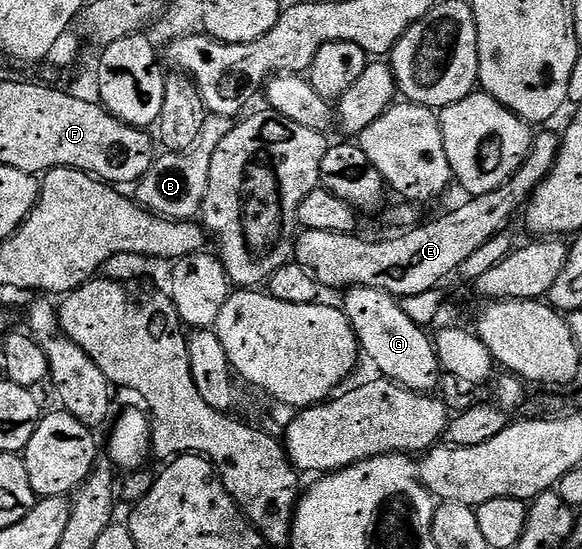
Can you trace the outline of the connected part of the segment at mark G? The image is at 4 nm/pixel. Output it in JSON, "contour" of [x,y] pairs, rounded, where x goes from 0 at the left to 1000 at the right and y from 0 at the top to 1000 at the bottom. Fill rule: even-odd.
{"contour":[[[600,525],[589,534],[588,559],[605,590],[619,638],[639,654],[655,687],[703,707],[706,714],[741,716],[759,687],[756,654],[741,610],[706,583],[689,548],[663,528]]]}

